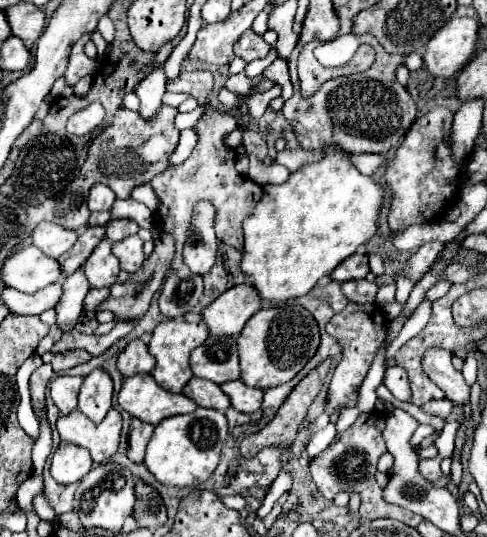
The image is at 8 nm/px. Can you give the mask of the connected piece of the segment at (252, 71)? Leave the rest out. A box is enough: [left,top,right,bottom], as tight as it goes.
[244,48,276,78]

